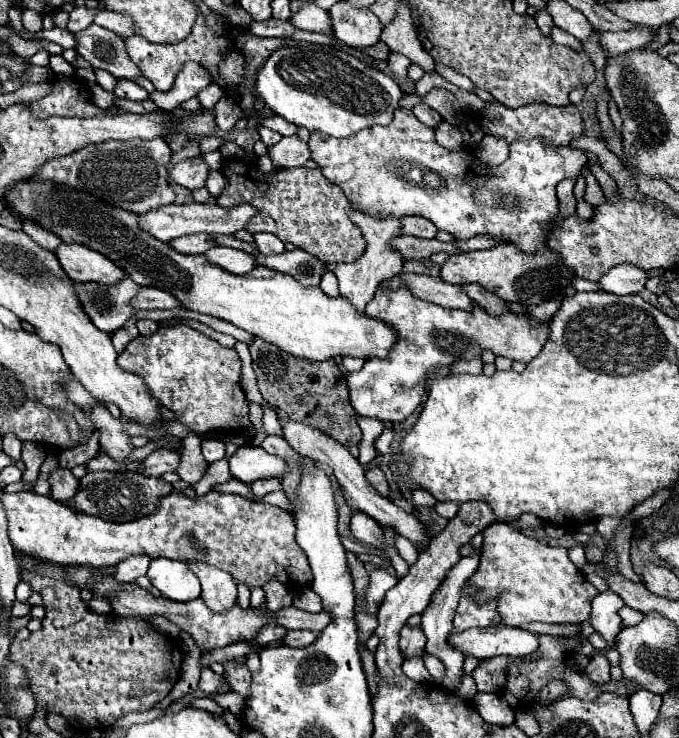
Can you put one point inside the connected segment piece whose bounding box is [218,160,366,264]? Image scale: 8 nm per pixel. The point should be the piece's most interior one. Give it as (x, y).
(298, 205)

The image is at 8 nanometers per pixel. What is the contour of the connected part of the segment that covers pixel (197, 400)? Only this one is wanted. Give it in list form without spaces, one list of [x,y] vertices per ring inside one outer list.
[[[174,326],[174,328],[160,328],[152,336],[138,336],[134,338],[124,352],[118,354],[118,366],[128,372],[134,372],[144,378],[146,386],[150,388],[152,396],[174,412],[176,420],[188,426],[198,434],[206,434],[212,430],[248,430],[252,422],[248,420],[248,400],[240,384],[240,358],[234,348],[224,348],[216,340],[204,336],[202,332],[190,326]]]

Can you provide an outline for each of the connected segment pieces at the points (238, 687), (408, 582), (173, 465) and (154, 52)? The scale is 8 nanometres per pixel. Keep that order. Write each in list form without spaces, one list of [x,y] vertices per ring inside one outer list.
[[[224,662],[224,672],[226,672],[226,678],[230,682],[230,688],[246,700],[248,688],[252,682],[252,674],[248,672],[248,668],[246,666],[232,666],[230,662]]]
[[[464,502],[458,510],[458,514],[446,524],[446,528],[434,536],[430,540],[430,546],[420,552],[418,556],[418,562],[414,566],[410,566],[410,572],[398,580],[398,584],[394,588],[390,588],[386,592],[386,598],[378,610],[378,628],[376,628],[376,634],[380,636],[380,646],[376,650],[376,666],[380,670],[382,676],[386,676],[388,680],[394,680],[394,676],[400,676],[402,674],[402,662],[404,662],[404,656],[400,654],[400,648],[398,648],[398,638],[400,638],[400,628],[406,624],[406,620],[412,616],[412,614],[420,614],[424,612],[424,608],[428,606],[434,590],[440,586],[440,582],[444,580],[446,572],[460,560],[460,554],[458,554],[458,548],[462,544],[468,544],[472,540],[472,536],[480,534],[484,528],[488,528],[492,522],[494,522],[494,512],[488,504],[484,502]]]
[[[160,448],[154,450],[146,460],[144,460],[144,476],[162,476],[164,472],[176,472],[180,464],[180,456],[172,450]]]
[[[200,14],[192,26],[192,32],[182,42],[166,46],[166,44],[148,42],[142,36],[132,36],[126,40],[126,50],[128,50],[128,56],[132,58],[132,62],[140,68],[142,76],[146,76],[154,84],[156,90],[162,90],[162,92],[170,90],[182,64],[198,62],[204,68],[208,68],[208,72],[212,76],[212,84],[220,86],[222,90],[240,94],[240,90],[246,88],[250,92],[250,88],[252,88],[252,94],[254,94],[254,82],[256,82],[260,66],[264,66],[264,62],[276,48],[284,48],[290,42],[292,42],[290,38],[260,38],[244,28],[232,28],[222,34],[216,34],[214,30],[210,30],[206,26],[204,14]]]

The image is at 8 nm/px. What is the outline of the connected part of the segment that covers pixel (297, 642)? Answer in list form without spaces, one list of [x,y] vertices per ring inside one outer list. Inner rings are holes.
[[[288,630],[282,644],[292,646],[292,648],[306,648],[316,640],[316,634],[310,630]]]

